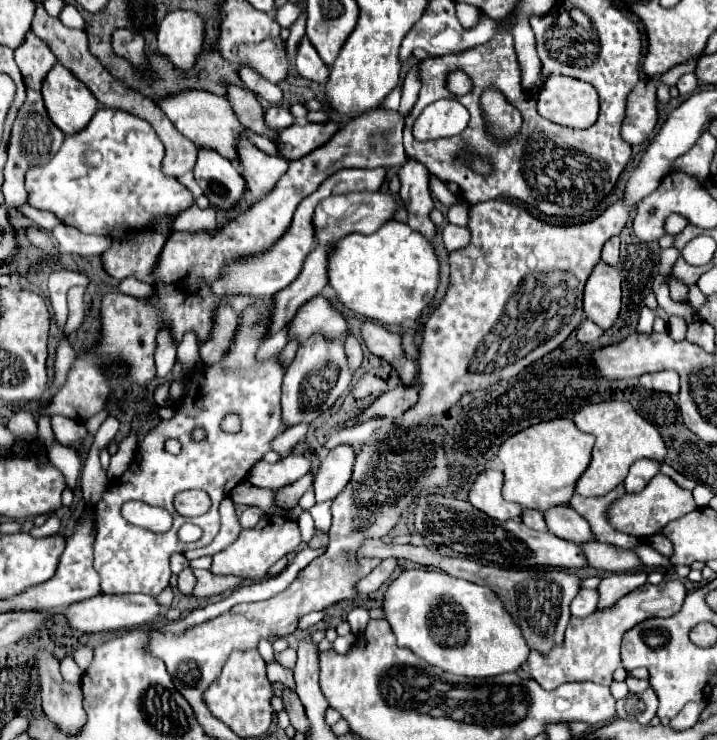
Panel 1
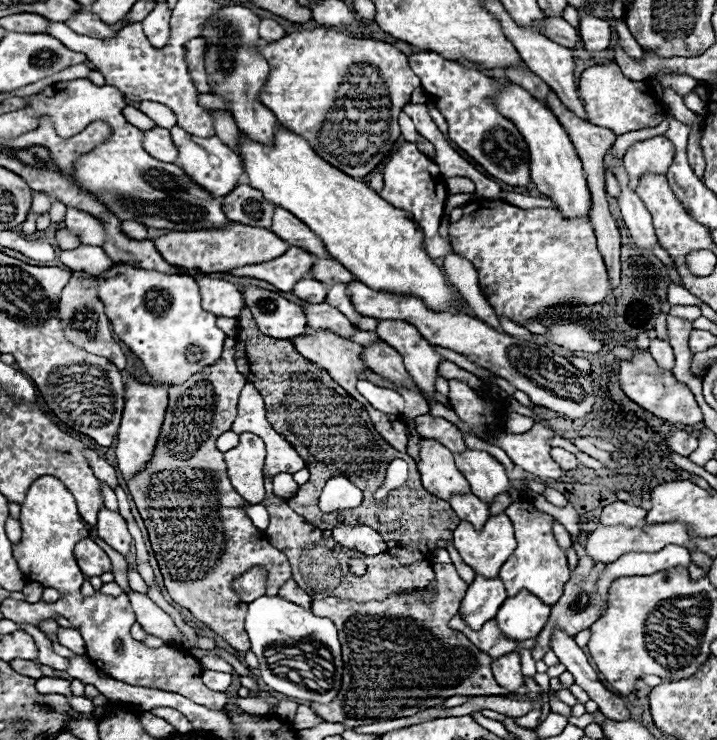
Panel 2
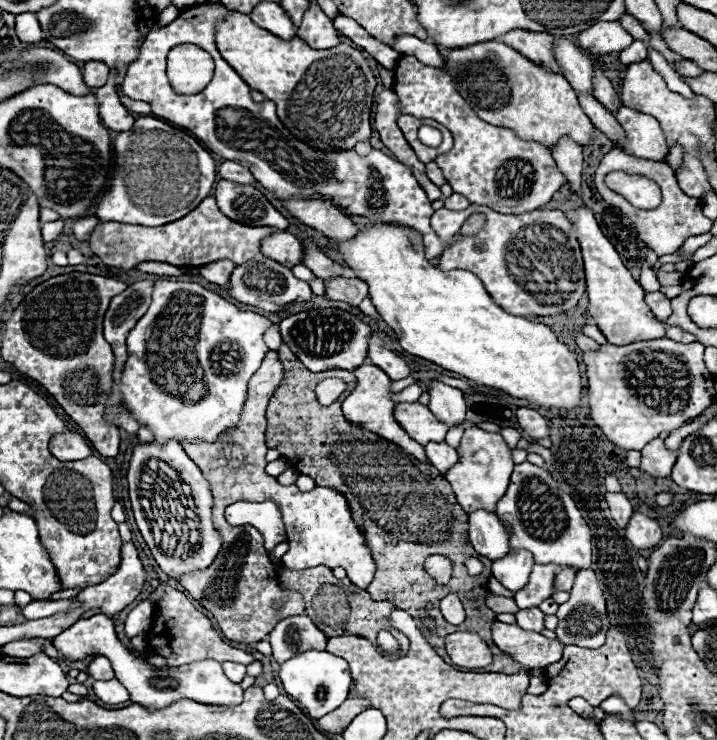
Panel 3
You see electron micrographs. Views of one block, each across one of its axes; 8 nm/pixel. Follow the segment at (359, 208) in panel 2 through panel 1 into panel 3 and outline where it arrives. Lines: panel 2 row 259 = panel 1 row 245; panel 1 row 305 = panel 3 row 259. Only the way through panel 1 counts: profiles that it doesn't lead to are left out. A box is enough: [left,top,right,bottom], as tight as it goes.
[336,224,582,408]

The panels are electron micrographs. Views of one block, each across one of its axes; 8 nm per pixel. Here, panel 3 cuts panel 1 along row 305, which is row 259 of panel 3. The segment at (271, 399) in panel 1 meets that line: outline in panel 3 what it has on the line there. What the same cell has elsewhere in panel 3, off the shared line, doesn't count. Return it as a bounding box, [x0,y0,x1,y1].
[230,256,312,312]

